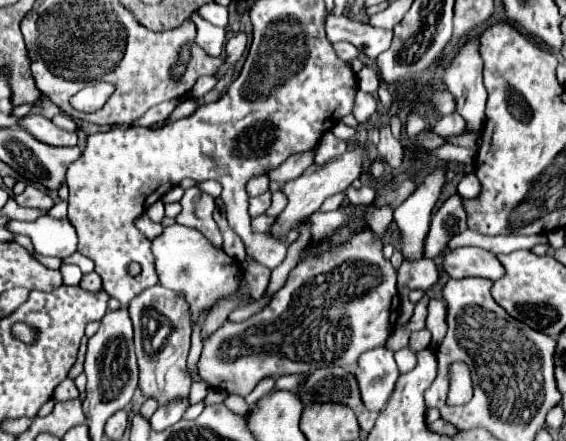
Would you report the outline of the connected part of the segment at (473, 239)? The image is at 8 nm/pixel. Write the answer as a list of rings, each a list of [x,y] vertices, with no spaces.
[[[463,231],[457,233],[455,237],[449,239],[447,247],[449,249],[457,249],[463,245],[475,245],[481,249],[487,249],[495,255],[499,253],[511,253],[517,249],[533,249],[537,243],[541,243],[541,237],[519,237],[519,235],[495,235],[495,237],[487,237],[481,233],[473,233],[473,231]]]

